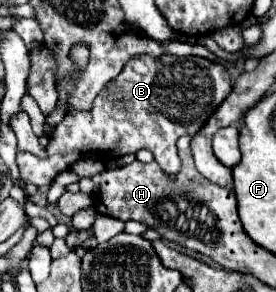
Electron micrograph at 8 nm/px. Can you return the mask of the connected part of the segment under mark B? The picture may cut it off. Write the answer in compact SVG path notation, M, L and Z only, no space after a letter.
M137 55L133 57L117 79L109 81L109 85L97 95L91 111L73 111L69 113L53 131L53 137L47 145L47 159L37 159L31 153L19 152L16 156L17 167L21 171L21 179L33 185L51 185L51 181L73 163L81 159L97 159L97 157L123 157L129 153L137 153L141 149L149 149L165 173L177 173L181 169L181 161L177 155L177 139L181 135L191 135L201 131L207 119L215 113L217 105L231 93L229 73L223 65L215 61L207 61L203 57L149 57Z

